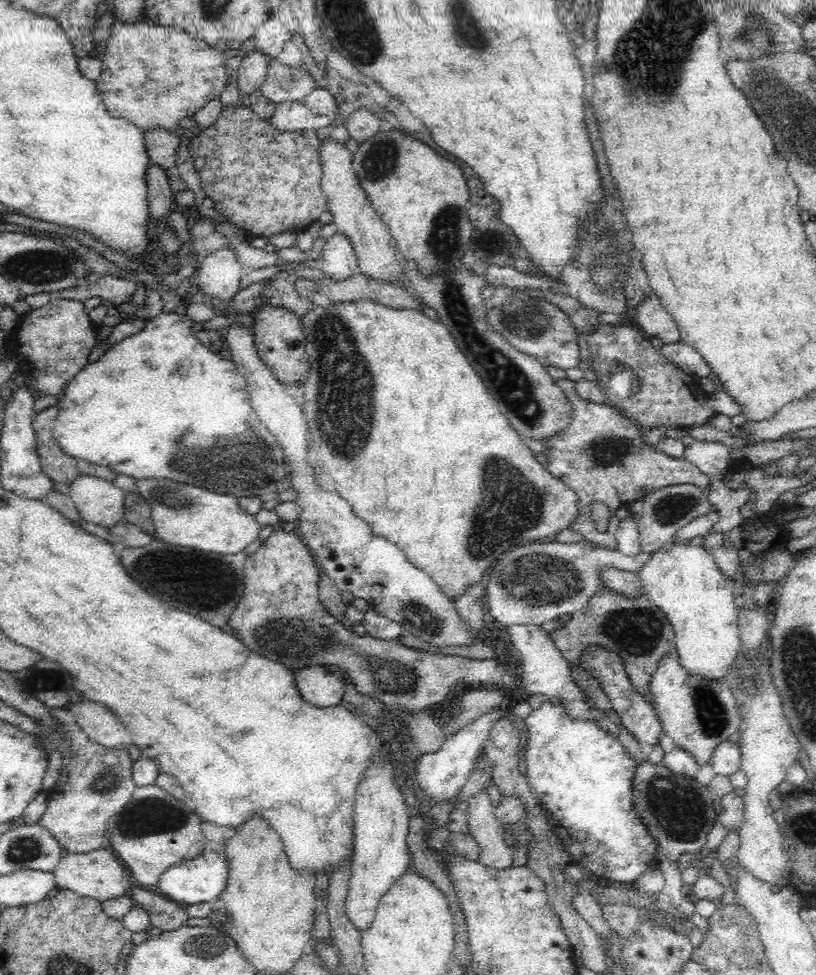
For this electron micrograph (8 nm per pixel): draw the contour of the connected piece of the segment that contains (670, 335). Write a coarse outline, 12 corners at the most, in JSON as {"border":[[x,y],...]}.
{"border":[[654,293],[640,298],[631,320],[665,344],[680,340],[676,323]]}

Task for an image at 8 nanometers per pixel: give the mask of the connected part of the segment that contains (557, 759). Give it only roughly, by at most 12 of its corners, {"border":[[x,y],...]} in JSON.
{"border":[[548,701],[528,782],[570,861],[632,884],[657,868],[616,737]]}

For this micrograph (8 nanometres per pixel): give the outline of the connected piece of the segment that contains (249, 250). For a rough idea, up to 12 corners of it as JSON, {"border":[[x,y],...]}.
{"border":[[226,234],[228,247],[241,267],[260,269],[281,263],[275,251],[266,252]]}

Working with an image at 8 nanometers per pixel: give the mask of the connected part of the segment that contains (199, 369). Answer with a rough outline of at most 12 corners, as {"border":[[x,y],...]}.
{"border":[[159,314],[70,379],[64,453],[264,496],[285,453],[236,365]]}

